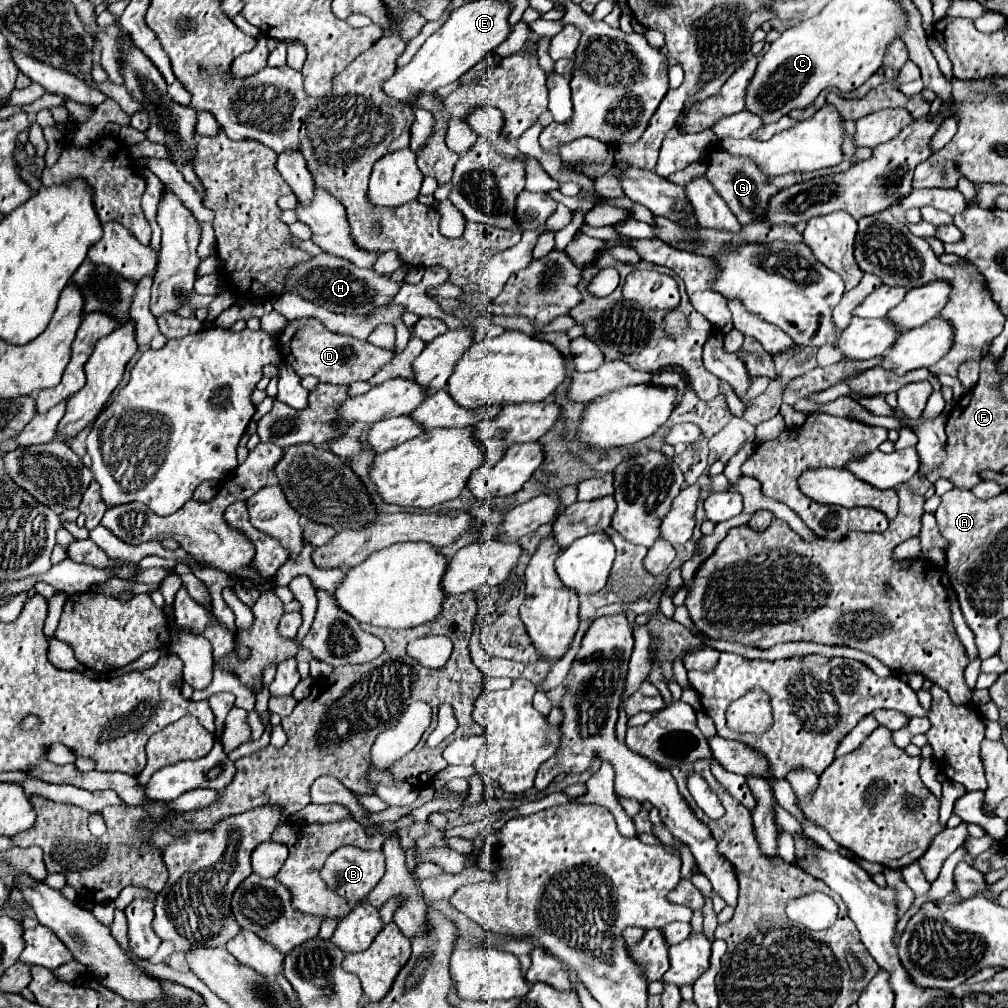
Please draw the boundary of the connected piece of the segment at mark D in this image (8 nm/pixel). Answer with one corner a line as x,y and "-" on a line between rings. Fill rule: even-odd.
300,318
288,322
280,342
282,358
286,356
286,362
296,370
298,376
304,378
310,374
316,376
320,382
330,384
352,384
358,380
370,380
382,366
386,366
394,358
392,350
378,348
368,340
358,340
352,336
330,332
316,318
-
284,340
288,340
288,346
284,346

